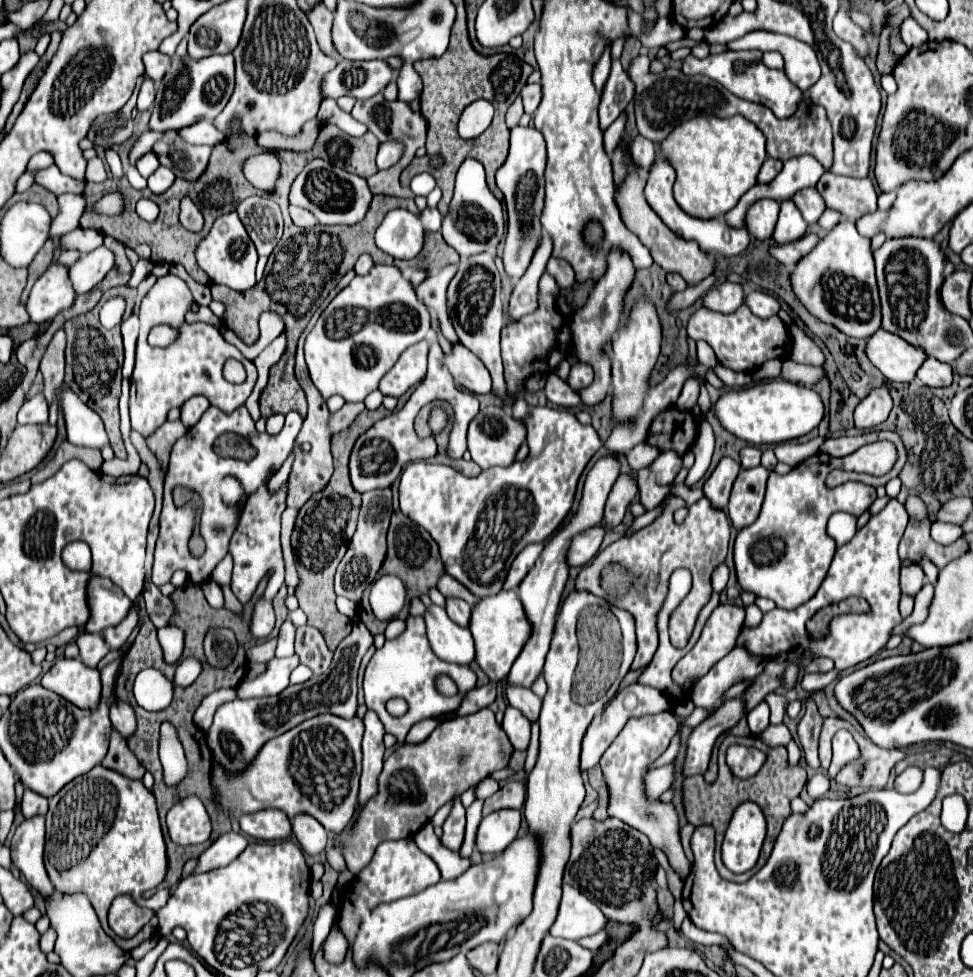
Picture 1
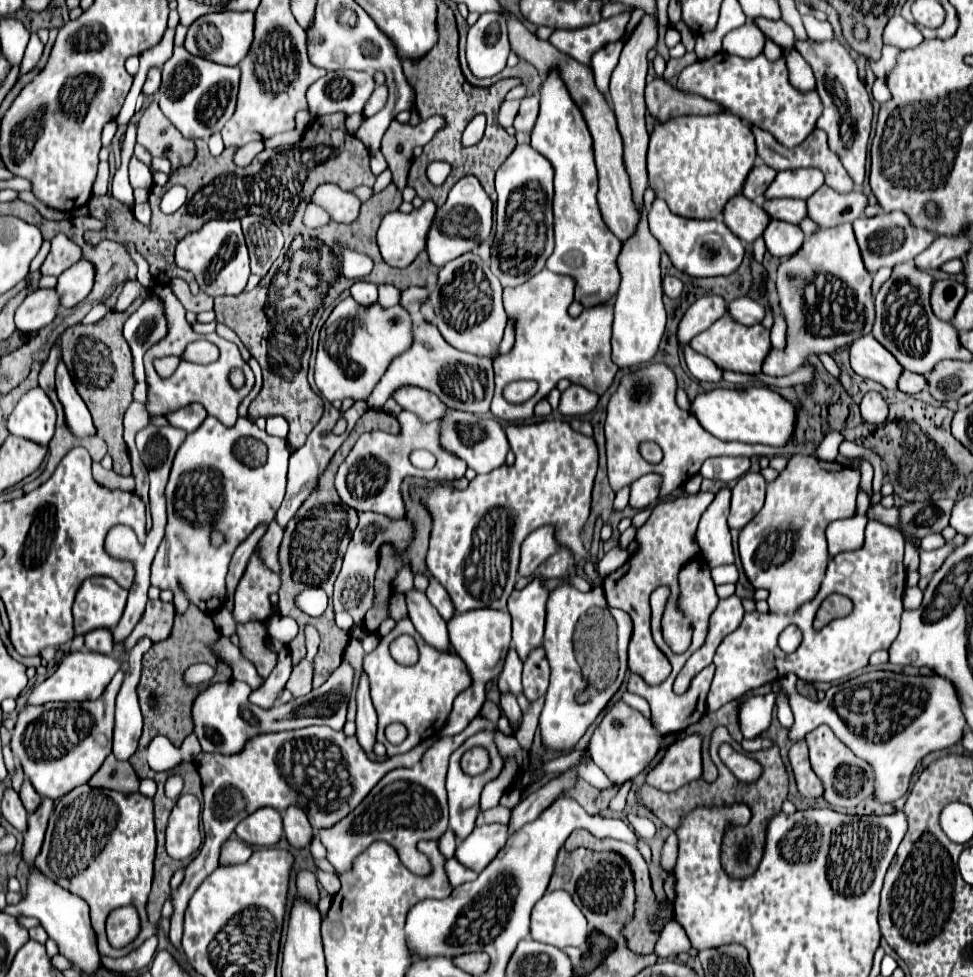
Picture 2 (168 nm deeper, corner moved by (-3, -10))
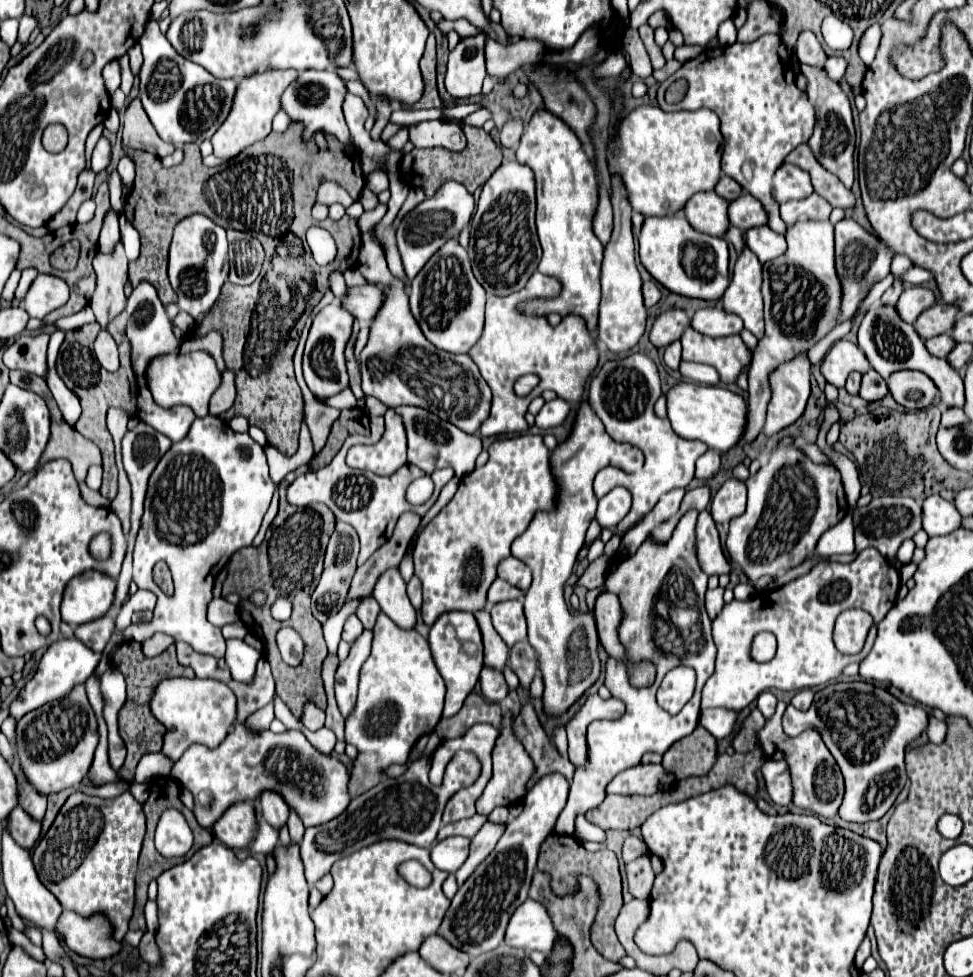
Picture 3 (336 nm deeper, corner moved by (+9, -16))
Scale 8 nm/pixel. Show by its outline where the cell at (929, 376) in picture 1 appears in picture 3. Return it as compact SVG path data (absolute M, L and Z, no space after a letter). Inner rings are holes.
M868 370L862 376L862 384L860 384L858 396L868 400L868 402L874 402L874 400L880 400L886 394L888 394L888 388L884 388L884 378L876 370Z

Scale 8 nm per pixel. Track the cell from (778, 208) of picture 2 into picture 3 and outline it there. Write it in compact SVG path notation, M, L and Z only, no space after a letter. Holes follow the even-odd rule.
M744 194L728 204L728 220L732 226L736 226L740 230L762 226L764 208L760 208L760 202L756 202L756 198Z

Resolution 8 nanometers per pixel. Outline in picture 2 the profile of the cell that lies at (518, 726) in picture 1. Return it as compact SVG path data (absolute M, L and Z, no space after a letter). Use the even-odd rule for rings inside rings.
M502 694L502 700L500 700L500 708L504 710L510 726L512 726L512 732L516 734L520 730L520 724L522 724L522 710L516 702L516 698L512 694Z

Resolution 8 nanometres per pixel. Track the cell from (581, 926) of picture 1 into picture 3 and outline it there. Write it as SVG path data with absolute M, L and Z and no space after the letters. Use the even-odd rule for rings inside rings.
M528 898L524 904L516 908L512 914L504 942L512 948L520 950L538 950L550 952L556 942L556 930L552 928L552 920L542 904Z

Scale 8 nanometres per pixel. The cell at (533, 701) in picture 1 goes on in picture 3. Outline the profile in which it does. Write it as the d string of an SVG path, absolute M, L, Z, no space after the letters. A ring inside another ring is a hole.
M486 608L472 612L480 632L482 632L482 642L484 642L484 664L492 666L492 668L504 668L506 660L508 660L508 646L504 644L504 640L498 636L498 632L494 630L492 622L490 622L490 612Z

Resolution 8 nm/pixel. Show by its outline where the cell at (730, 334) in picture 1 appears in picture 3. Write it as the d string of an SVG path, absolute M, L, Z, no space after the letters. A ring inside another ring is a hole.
M686 328L680 340L682 340L682 360L710 364L712 368L716 368L720 384L732 384L738 378L740 370L752 360L752 352L744 346L738 334L724 338L710 338L692 332L692 328Z

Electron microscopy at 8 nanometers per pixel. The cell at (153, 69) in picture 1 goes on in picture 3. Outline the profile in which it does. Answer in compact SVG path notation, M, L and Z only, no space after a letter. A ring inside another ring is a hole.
M117 60L108 63L103 71L102 76L105 81L105 86L110 95L112 95L120 86L121 69Z

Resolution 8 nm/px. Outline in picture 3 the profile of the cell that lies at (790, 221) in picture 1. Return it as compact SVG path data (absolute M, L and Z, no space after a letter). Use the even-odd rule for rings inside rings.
M768 226L750 228L746 232L746 242L750 250L758 256L758 260L764 264L768 260L778 258L786 250L786 240L782 234L772 232Z

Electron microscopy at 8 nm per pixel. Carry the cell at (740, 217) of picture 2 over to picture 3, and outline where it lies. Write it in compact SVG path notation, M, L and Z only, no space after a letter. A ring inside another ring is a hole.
M698 192L684 204L682 214L694 230L712 236L724 236L724 228L728 226L726 210L728 200L716 196L714 192Z

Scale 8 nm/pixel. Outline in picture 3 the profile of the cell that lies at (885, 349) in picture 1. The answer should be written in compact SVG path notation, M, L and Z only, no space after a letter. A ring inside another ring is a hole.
M838 340L828 350L828 354L824 356L824 360L820 364L820 372L826 378L826 382L836 388L842 388L848 374L854 370L864 374L870 370L870 364L868 364L864 352L860 352L860 348L848 340Z

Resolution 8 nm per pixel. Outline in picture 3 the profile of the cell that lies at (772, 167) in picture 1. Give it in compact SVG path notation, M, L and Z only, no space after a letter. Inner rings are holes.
M720 176L720 180L718 180L714 192L716 192L718 196L726 198L726 200L736 200L736 196L742 194L742 188L740 188L740 184L736 184L732 178Z

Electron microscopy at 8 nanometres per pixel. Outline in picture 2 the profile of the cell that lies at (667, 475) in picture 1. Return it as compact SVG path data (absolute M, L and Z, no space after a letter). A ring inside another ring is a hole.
M644 474L642 478L632 482L632 492L630 492L630 506L632 508L646 508L650 504L656 504L658 494L662 486L662 476L660 474Z

